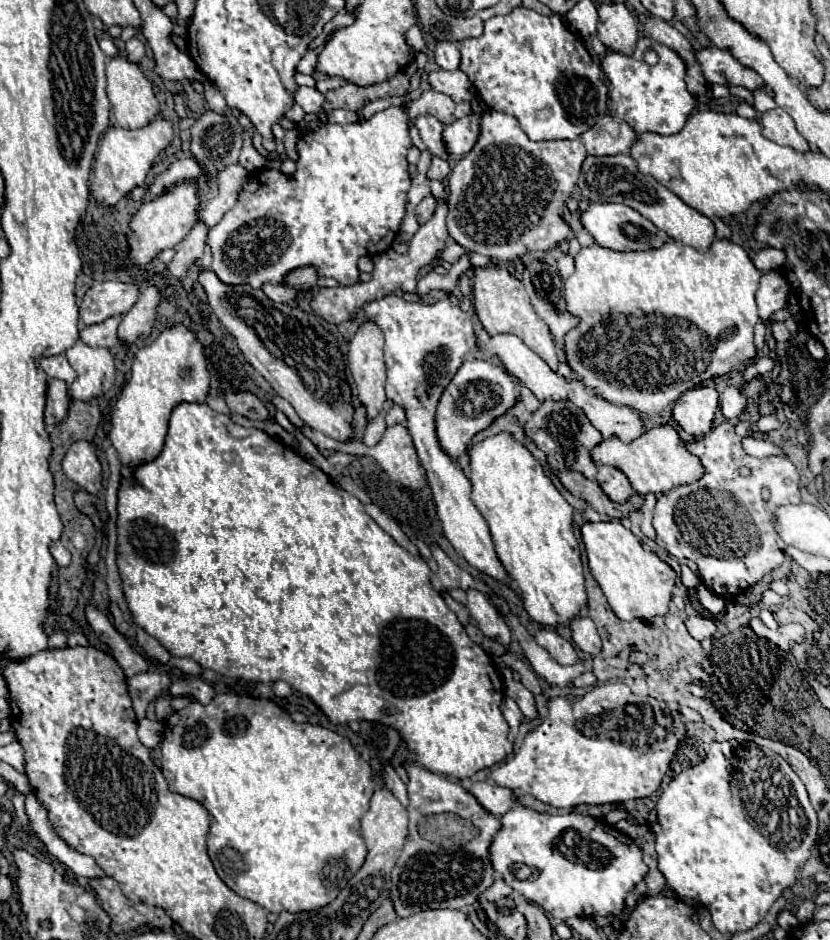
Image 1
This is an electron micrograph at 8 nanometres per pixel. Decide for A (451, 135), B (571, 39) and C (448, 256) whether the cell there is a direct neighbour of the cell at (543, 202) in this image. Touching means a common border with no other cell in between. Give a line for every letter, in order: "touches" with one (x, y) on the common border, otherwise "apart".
A: touches (477, 138)
B: touches (525, 132)
C: touches (459, 244)

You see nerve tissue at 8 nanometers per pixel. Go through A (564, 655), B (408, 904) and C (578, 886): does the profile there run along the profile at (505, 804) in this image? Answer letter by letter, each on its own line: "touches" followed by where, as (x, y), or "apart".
A: apart
B: touches (479, 803)
C: touches (508, 811)

